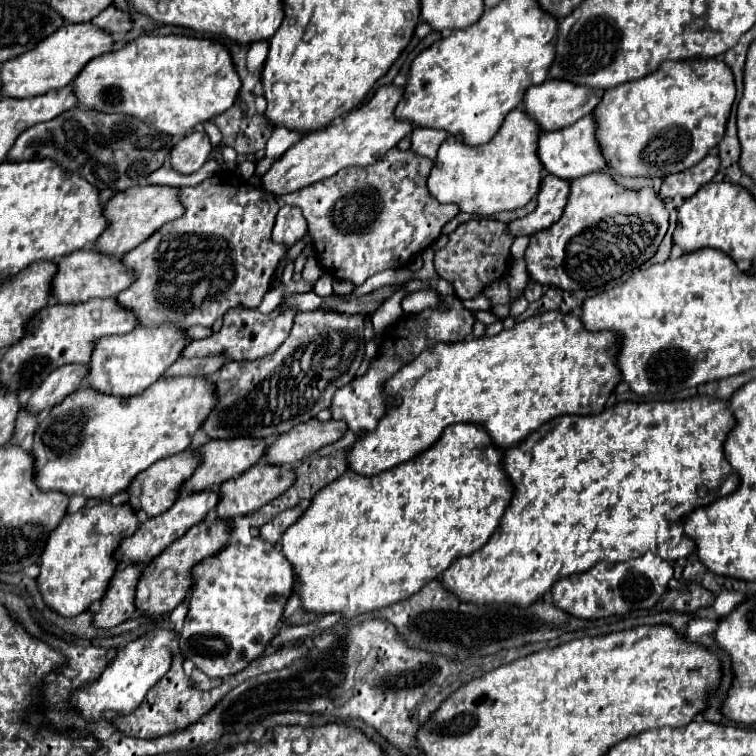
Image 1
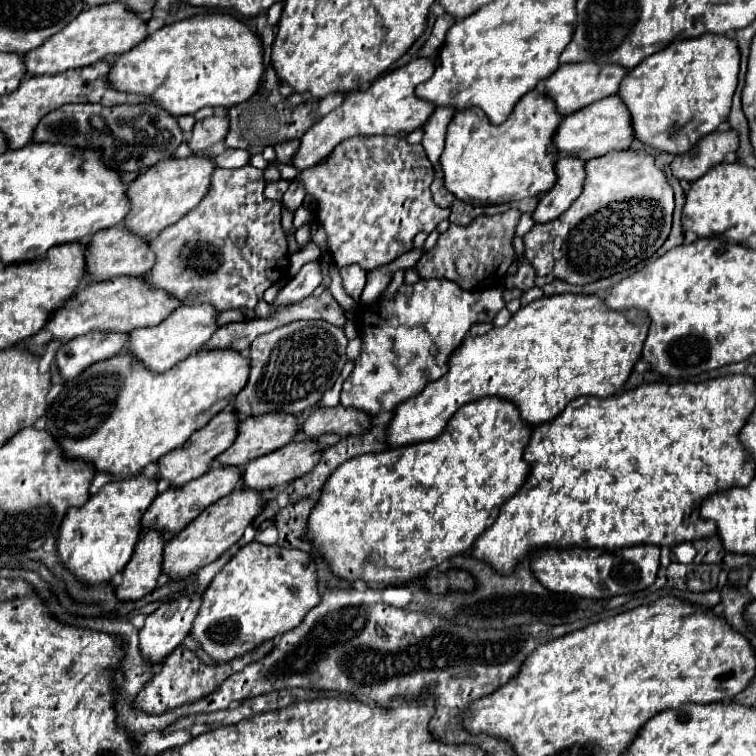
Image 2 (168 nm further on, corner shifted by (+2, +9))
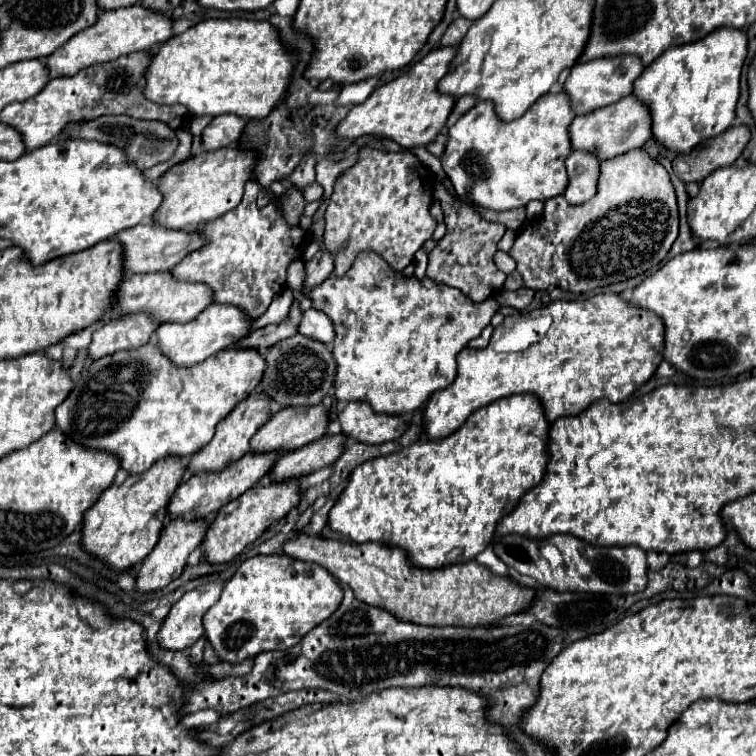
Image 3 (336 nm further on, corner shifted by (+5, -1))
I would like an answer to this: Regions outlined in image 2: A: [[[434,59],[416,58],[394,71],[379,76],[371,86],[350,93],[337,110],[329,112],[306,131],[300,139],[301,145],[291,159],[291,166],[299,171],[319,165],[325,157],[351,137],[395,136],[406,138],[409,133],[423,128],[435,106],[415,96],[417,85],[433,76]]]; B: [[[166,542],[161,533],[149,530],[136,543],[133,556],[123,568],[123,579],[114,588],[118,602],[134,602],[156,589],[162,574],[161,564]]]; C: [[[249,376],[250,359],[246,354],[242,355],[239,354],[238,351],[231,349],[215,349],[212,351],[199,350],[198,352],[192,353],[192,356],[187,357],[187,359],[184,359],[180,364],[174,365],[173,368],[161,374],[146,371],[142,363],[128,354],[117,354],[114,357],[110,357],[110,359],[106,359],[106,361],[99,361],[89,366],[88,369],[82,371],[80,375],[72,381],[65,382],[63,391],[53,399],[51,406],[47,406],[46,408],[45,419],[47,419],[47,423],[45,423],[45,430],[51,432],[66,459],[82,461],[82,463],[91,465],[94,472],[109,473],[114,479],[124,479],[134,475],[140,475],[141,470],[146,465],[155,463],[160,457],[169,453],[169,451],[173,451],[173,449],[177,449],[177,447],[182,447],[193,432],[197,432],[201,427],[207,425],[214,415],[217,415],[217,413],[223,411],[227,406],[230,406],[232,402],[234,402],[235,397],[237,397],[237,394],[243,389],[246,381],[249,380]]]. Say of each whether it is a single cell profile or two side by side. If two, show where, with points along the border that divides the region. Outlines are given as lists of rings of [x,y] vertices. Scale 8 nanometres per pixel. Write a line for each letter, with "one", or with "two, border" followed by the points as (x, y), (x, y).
A: one
B: one
C: one

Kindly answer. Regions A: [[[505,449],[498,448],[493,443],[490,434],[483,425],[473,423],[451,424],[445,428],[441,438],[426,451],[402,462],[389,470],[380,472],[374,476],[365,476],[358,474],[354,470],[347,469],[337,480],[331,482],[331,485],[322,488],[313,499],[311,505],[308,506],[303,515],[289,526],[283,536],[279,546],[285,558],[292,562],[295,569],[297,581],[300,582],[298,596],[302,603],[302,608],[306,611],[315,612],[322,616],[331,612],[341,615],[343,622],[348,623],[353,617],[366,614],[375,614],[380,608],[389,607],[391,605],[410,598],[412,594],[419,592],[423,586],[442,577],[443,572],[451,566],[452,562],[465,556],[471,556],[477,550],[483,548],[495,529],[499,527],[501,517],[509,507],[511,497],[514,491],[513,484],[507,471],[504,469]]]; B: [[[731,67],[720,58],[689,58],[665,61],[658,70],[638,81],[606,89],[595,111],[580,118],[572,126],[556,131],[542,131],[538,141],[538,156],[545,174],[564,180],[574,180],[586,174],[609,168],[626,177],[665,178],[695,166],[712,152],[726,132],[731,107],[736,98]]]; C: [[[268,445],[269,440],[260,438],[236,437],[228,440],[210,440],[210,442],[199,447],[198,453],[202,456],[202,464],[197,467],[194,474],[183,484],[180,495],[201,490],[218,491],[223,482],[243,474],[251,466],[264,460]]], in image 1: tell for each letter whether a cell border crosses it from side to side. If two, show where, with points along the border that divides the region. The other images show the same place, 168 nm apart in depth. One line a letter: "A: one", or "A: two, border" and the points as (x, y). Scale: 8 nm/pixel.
A: one
B: two, border (593, 113), (596, 123), (595, 137), (608, 167)
C: one

